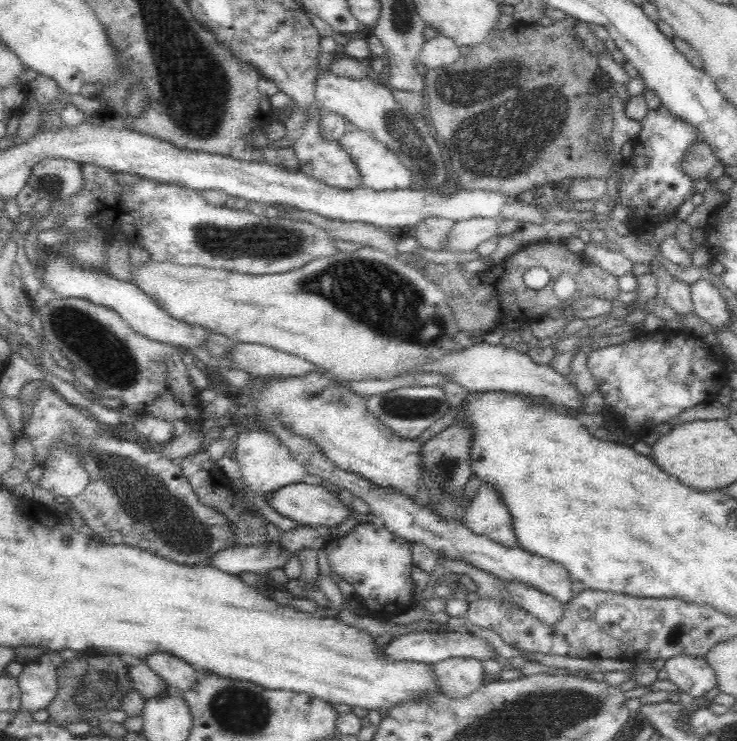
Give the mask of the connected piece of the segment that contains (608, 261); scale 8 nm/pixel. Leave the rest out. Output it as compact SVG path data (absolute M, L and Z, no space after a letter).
M594 242L586 243L582 255L592 265L596 265L617 277L631 273L635 265L635 262L628 259L623 252L605 249Z

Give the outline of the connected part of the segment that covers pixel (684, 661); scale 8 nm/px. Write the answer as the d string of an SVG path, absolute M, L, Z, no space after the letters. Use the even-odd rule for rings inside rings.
M678 655L666 660L665 669L669 680L694 698L716 687L716 673L705 657Z

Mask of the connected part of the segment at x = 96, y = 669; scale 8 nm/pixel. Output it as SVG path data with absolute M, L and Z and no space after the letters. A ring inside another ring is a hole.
M109 654L63 659L57 668L57 694L46 708L49 721L63 725L96 717L105 719L109 711L120 709L122 698L135 690L128 675L128 666L118 655Z

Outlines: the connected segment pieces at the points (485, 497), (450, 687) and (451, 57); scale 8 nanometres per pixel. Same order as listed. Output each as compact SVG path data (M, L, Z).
M482 482L478 494L462 514L462 523L472 533L488 537L502 546L518 546L512 517L498 491L487 482Z
M450 657L432 664L440 692L452 699L462 698L481 686L484 667L477 658Z
M437 33L434 38L424 42L418 62L421 68L427 66L428 70L436 70L456 62L460 58L460 53L460 48L452 38Z

